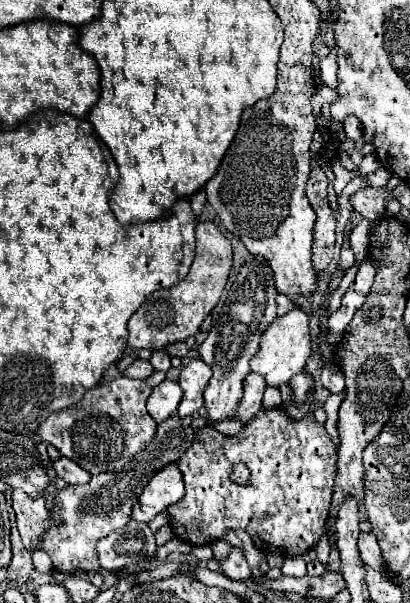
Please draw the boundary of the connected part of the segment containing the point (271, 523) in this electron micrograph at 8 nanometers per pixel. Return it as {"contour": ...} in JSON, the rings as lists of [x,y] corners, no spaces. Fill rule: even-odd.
{"contour":[[[262,407],[260,413],[256,413],[256,417],[252,417],[252,421],[248,421],[242,431],[238,435],[224,435],[212,427],[202,427],[202,429],[196,429],[196,435],[194,435],[194,441],[192,445],[186,449],[186,453],[180,457],[178,461],[178,467],[184,475],[184,485],[186,485],[186,495],[176,501],[174,505],[168,507],[168,519],[170,519],[170,527],[174,531],[174,535],[188,543],[188,545],[210,545],[218,539],[224,537],[224,533],[232,531],[232,529],[244,529],[256,543],[256,547],[264,553],[274,553],[274,555],[282,555],[282,557],[296,557],[296,555],[302,555],[306,551],[310,551],[318,541],[320,537],[324,535],[324,523],[328,519],[328,509],[330,509],[330,501],[332,501],[332,487],[334,487],[334,477],[336,477],[336,461],[338,461],[338,447],[332,443],[328,431],[324,429],[322,423],[318,423],[310,411],[302,417],[302,419],[292,419],[284,409],[280,407]],[[234,463],[246,463],[248,469],[250,469],[250,481],[248,485],[236,485],[234,481],[230,481],[230,467]]]}

